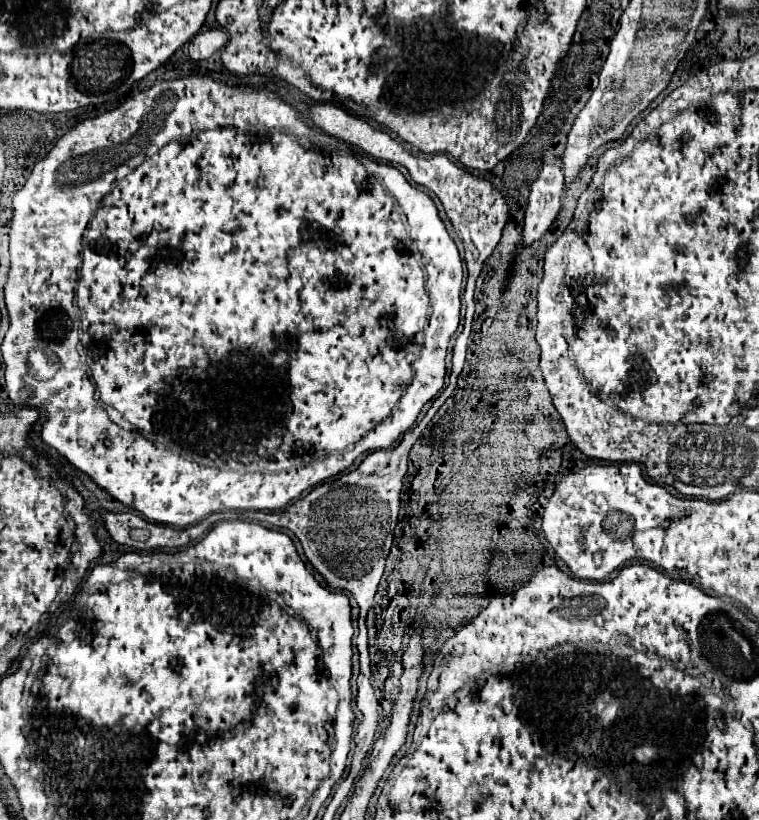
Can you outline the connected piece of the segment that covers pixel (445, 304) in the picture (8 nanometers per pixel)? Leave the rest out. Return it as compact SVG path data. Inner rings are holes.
M187 76L187 78L175 78L175 80L163 80L163 82L157 82L157 84L155 84L155 86L151 86L151 88L149 88L149 90L143 90L143 92L139 92L139 94L135 94L135 96L131 96L131 98L129 98L129 100L125 100L125 102L123 102L123 104L121 104L121 106L117 106L117 108L115 108L115 110L111 110L111 112L105 112L105 114L101 114L101 116L97 116L97 118L89 118L89 120L83 120L83 122L79 122L79 124L77 124L77 126L75 126L75 128L73 128L73 130L71 130L71 132L67 132L67 134L65 134L65 136L61 136L61 138L59 138L59 140L57 140L57 142L55 142L55 146L53 146L53 148L51 148L51 152L49 152L49 154L47 154L47 156L45 156L45 158L41 158L41 160L39 160L39 162L37 162L37 164L35 164L35 168L33 168L33 172L31 172L31 174L29 174L29 178L27 178L27 182L25 182L25 186L23 186L23 188L21 188L21 190L19 190L19 192L17 192L17 194L15 194L15 196L13 196L13 218L11 218L11 228L9 228L9 274L7 274L7 284L5 284L5 288L3 288L3 292L5 292L5 304L7 304L7 310L9 310L9 322L11 322L11 326L9 326L9 332L7 332L7 336L5 336L5 340L3 340L3 344L1 344L1 352L3 352L3 360L5 360L5 366L7 366L7 368L5 368L5 380L7 380L7 392L9 392L9 398L11 398L11 402L13 402L13 404L17 404L17 406L27 406L27 408L37 408L37 410L41 410L41 412L47 412L47 422L45 422L45 424L43 424L43 432L41 432L41 436L43 436L43 442L45 442L45 444L49 444L49 446L53 446L53 448L55 448L55 450L57 450L57 452L59 452L59 454L61 454L61 456L65 456L65 458L67 458L67 460L69 460L69 462L71 462L71 464L73 464L73 466L77 466L77 468L79 468L79 470L81 470L81 472L85 472L85 474L87 474L87 476L91 476L91 478L93 478L93 480L95 480L95 482L97 482L97 484L99 484L99 486L101 486L101 488L105 488L105 490L107 490L107 492L109 492L109 494L111 494L111 496L113 496L113 498L117 498L117 500L119 500L119 502L123 502L123 504L125 504L125 506L131 506L131 508L135 508L135 510L139 510L139 512L141 512L141 514L143 514L143 516L145 516L145 518L147 518L147 520L151 520L151 522L155 522L155 524L163 524L163 526L171 526L171 528L187 528L187 526L191 526L191 524L197 524L197 522L201 522L201 520L203 520L203 518L205 518L205 516L209 516L209 514L213 514L213 512L221 512L221 510L265 510L265 512L277 512L277 510L281 510L281 508L285 508L285 506L287 506L287 504L289 504L289 502L291 502L291 500L295 500L295 498L297 498L297 496L301 496L301 492L303 492L303 490L307 490L307 488L311 488L311 486L315 486L315 484L321 484L321 482L323 482L323 480L329 480L329 478L333 478L333 476L337 476L337 474L341 474L341 472L343 472L343 470L347 470L347 468L349 468L349 466L351 466L351 464L353 464L353 462L355 462L355 458L357 458L357 456L361 456L361 454L365 454L365 452L369 452L369 450L381 450L381 448L389 448L389 446L391 446L391 444L393 444L393 442L395 442L395 440L399 440L399 436L401 436L401 434L403 434L403 432L407 432L407 430L409 430L409 428L411 428L411 426L413 426L413 424L415 424L415 420L417 420L417 416L419 416L419 412L421 412L421 408L423 408L423 406L425 406L425 404L427 404L427 402L429 402L429 400L431 400L431 398L433 398L433 396L435 396L435 394L437 394L437 392L439 392L439 390L441 390L441 388L443 388L443 378L445 378L445 356L447 356L447 346L449 346L449 340L451 340L451 336L453 336L453 334L455 334L455 330L457 330L457 326L459 326L459 304L461 304L461 302L459 302L459 294L461 294L461 287L462 287L462 280L463 280L463 264L462 264L462 260L461 260L461 258L459 258L459 250L457 250L457 246L455 246L455 242L453 242L453 240L451 240L451 236L449 236L449 234L447 234L447 230L445 230L445 224L443 224L443 222L441 222L441 218L439 218L439 214L437 214L437 208L435 208L435 204L433 204L433 200L431 200L431 198L429 198L429 196L427 196L427 194L423 194L423 192L421 192L421 190L417 190L417 188L413 188L413 186L411 186L411 184L409 184L409 182L407 182L407 180L405 180L405 176L403 176L403 174L401 174L401 172L399 172L399 170L397 170L397 168L393 168L393 166L387 166L387 164L377 164L377 162L375 162L375 161L373 161L373 160L370 160L370 159L368 159L368 158L366 158L366 157L364 157L364 158L363 158L363 159L362 159L362 162L363 162L363 164L364 164L364 166L363 166L363 164L361 164L361 160L359 160L359 158L355 158L355 156L351 156L351 150L349 150L349 146L347 146L347 144L345 144L345 142L341 142L341 140L337 140L337 138L333 138L333 136L325 136L325 142L321 142L321 140L317 140L317 138L315 138L315 136L317 136L317 134L323 134L323 132L315 132L315 130L313 130L313 128L309 128L309 126L307 126L307 124L305 124L305 120L303 120L303 116L301 116L301 114L299 114L299 112L297 112L297 110L295 110L295 108L293 108L293 106L291 106L291 104L287 104L287 102L285 102L285 100L283 100L283 98L281 98L281 96L279 96L279 94L275 94L275 92L271 92L271 90L269 90L269 88L253 88L253 86L229 86L229 84L223 84L223 82L215 82L215 80L211 80L211 78L203 78L203 76ZM251 120L267 120L267 122L273 122L273 132L267 132L267 130L259 130L259 128L257 128L257 126L253 126L253 124L251 124ZM145 156L151 156L151 158L147 158L147 160L145 160L145 162L143 162L143 164L139 164L139 162L131 162L131 164L129 164L129 166L127 166L127 170L129 170L129 172L127 172L127 176L119 176L119 178L117 178L117 168L119 168L119 166L123 166L123 164L125 164L125 162L127 162L127 160L129 160L129 158L139 158L139 160L143 160L143 158L145 158ZM75 286L77 286L77 306L79 306L79 310L81 310L81 330L83 330L83 336L81 336L81 342L83 342L83 348L85 348L85 354L87 354L87 364L85 364L85 362L83 362L83 360L81 360L81 354L79 354L79 352L81 352L81 346L79 346L79 310L77 310L77 308L75 308L75 304L73 304L73 296L75 296ZM87 366L89 366L89 368L91 368L91 376L93 376L93 380L95 380L95 386L97 386L97 390L99 390L99 394L101 394L101 400L103 400L103 402L105 402L105 404L107 404L107 406L106 406L106 405L105 405L105 404L104 404L104 403L102 403L102 405L103 405L103 406L104 406L104 407L106 407L106 410L107 410L107 412L108 412L108 415L109 415L109 418L110 418L110 420L109 420L109 418L107 418L107 412L105 412L105 408L103 408L103 406L101 406L101 402L99 402L99 400L97 400L97 398L95 398L95 388L93 388L93 382L91 382L91 378L89 378L89 376L87 376ZM111 421L113 421L113 422L114 422L114 423L116 423L116 424L117 424L117 425L119 425L119 426L120 426L120 427L122 427L122 428L123 428L123 429L124 429L124 430L123 430L123 432L125 432L125 434L127 434L127 436L131 436L131 438L137 438L137 436L141 436L141 438L145 438L145 440L149 440L149 442L151 442L151 444L123 444L123 440L121 440L121 438L117 438L117 436L103 436L103 432L105 432L105 430L107 430L107 434L115 434L115 432L117 432L117 430L119 430L119 428L117 428L117 426L115 426L115 424L113 424L113 422L111 422ZM225 454L233 454L233 462L231 462L231 460L225 460Z

